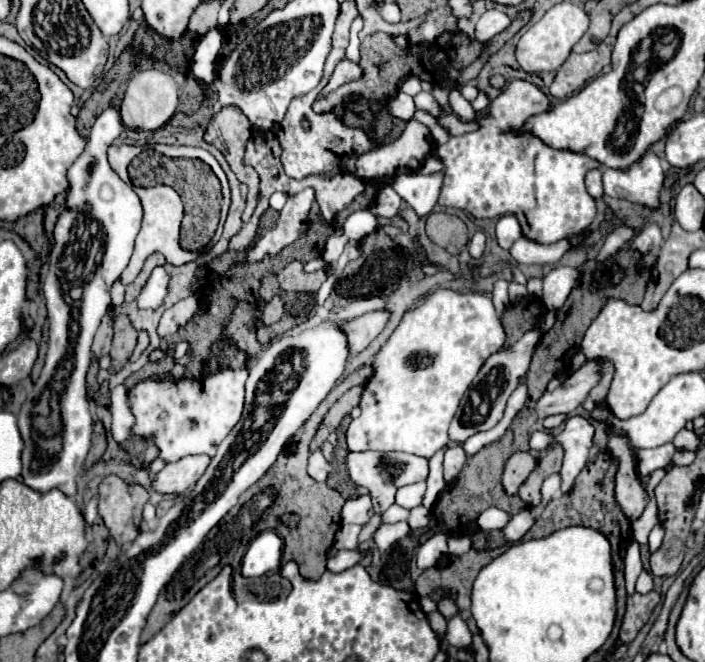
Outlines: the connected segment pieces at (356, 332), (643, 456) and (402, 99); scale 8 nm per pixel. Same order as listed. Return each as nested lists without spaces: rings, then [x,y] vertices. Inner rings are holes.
[[[371,311],[357,319],[347,321],[347,333],[351,333],[351,355],[363,351],[385,327],[391,311]]]
[[[671,443],[655,447],[655,449],[631,447],[631,455],[633,455],[633,461],[635,461],[639,477],[649,477],[653,471],[667,467],[671,457],[673,457],[673,453],[675,453],[675,447]]]
[[[397,93],[395,97],[389,99],[387,103],[391,115],[403,119],[403,121],[409,121],[413,117],[413,111],[415,111],[415,103],[413,103],[413,97],[411,95],[405,95],[405,93]]]

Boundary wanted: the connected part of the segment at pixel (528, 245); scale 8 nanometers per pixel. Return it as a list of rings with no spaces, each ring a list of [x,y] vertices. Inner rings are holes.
[[[521,237],[513,243],[513,249],[511,249],[511,257],[517,261],[517,263],[525,263],[525,265],[543,265],[543,263],[549,263],[549,265],[555,265],[559,263],[559,259],[571,249],[571,241],[569,237],[553,243],[553,245],[541,245],[541,243],[533,243],[529,241],[527,237]]]

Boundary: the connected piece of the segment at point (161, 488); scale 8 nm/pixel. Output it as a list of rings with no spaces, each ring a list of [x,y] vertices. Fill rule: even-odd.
[[[193,455],[183,457],[175,463],[167,463],[155,477],[153,477],[153,489],[161,495],[179,495],[185,489],[193,487],[195,481],[205,473],[209,465],[209,457]]]

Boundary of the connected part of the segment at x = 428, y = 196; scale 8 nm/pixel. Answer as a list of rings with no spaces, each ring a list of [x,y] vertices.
[[[413,173],[413,175],[395,177],[391,187],[399,193],[399,197],[403,197],[415,209],[419,217],[425,217],[437,205],[441,181],[443,181],[441,173],[435,173],[435,175]]]

